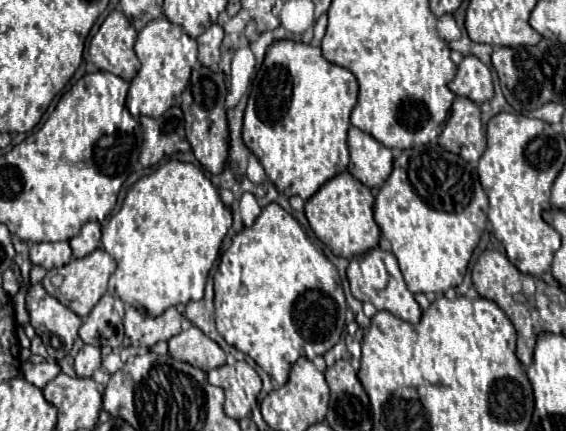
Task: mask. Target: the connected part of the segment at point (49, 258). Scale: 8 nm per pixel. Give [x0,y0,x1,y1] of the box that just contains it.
[29,241,73,269]

